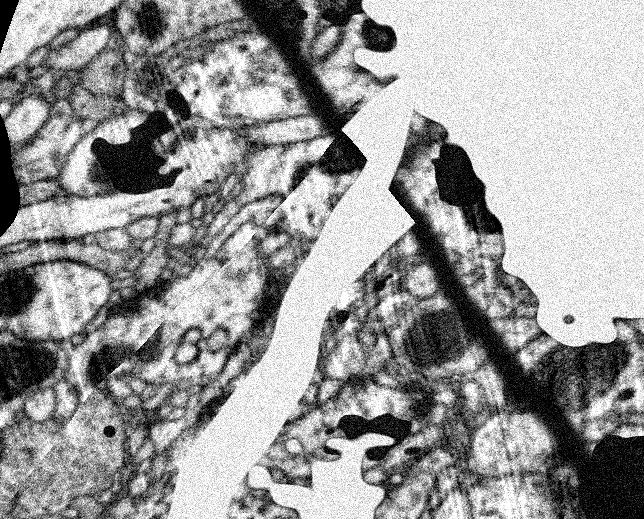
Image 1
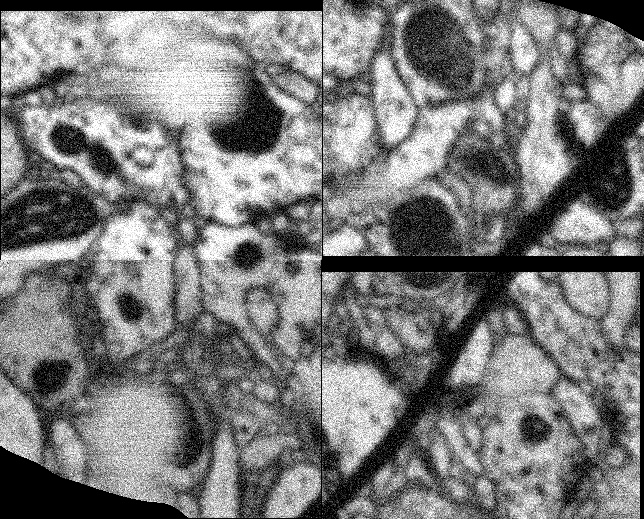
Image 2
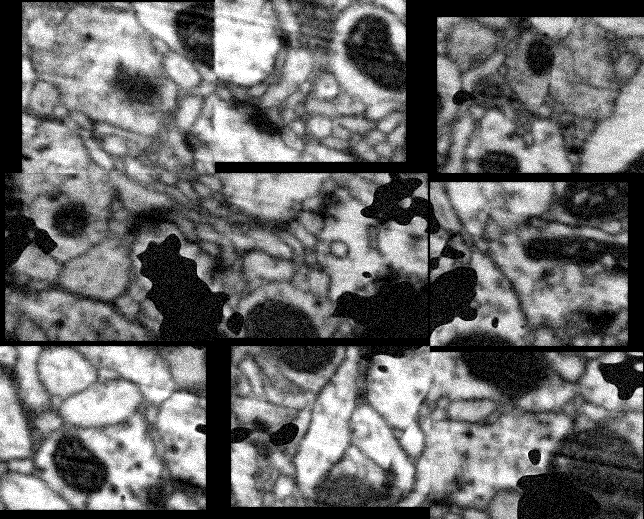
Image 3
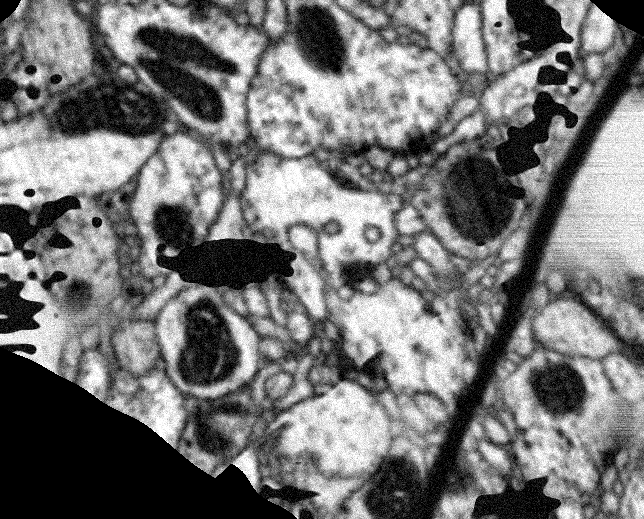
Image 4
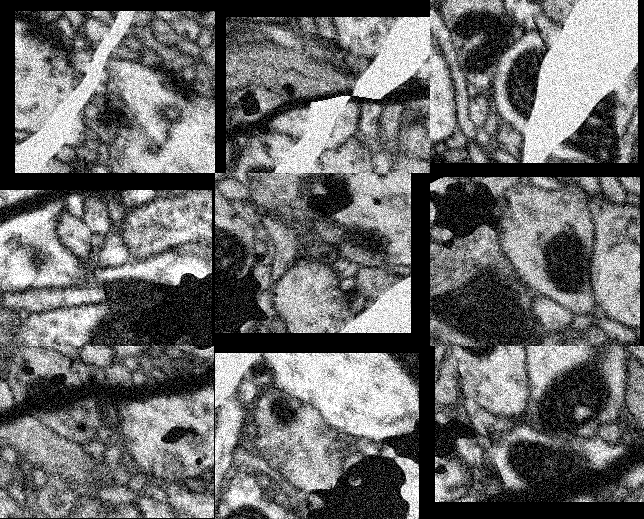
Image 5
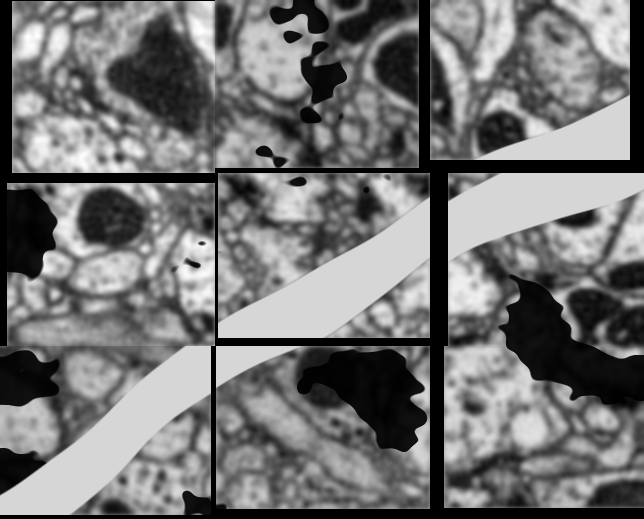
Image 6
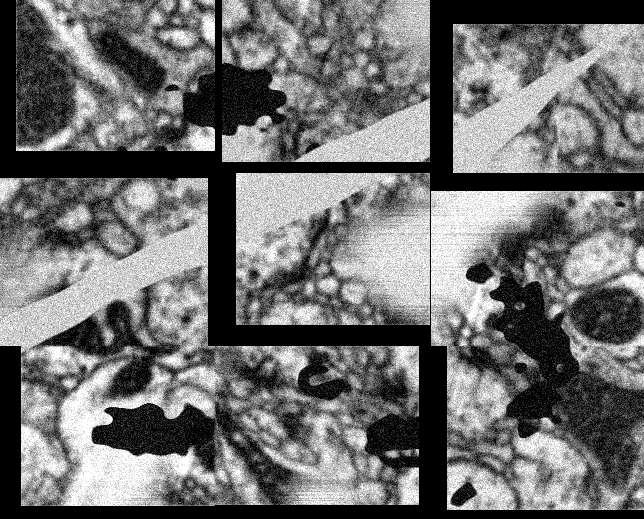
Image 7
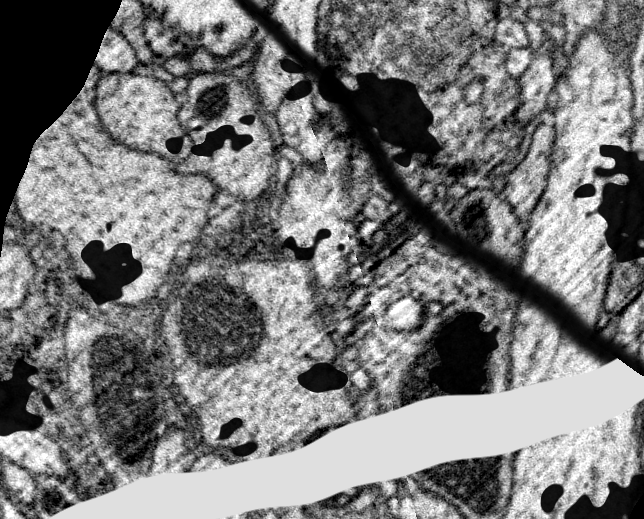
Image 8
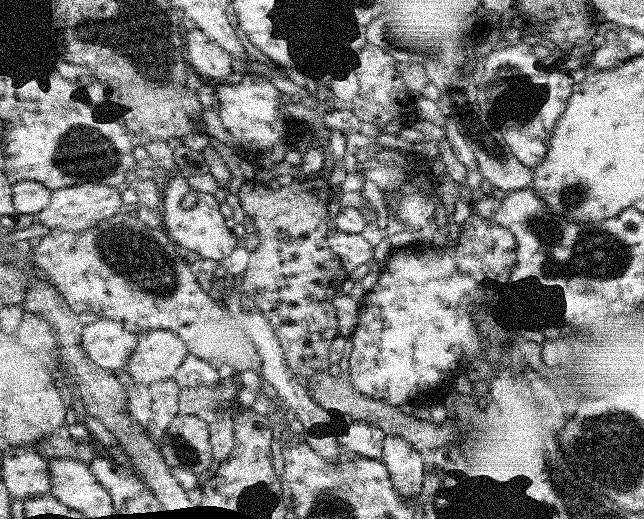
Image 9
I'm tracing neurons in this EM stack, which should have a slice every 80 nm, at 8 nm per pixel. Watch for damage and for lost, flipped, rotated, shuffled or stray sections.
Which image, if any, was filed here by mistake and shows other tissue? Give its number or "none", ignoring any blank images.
8

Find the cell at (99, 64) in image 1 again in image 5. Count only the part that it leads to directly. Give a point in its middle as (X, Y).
(564, 0)

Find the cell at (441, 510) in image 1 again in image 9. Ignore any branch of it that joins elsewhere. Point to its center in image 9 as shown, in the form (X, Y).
(159, 354)

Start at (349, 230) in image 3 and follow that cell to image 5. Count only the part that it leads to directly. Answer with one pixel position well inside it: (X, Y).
(203, 148)

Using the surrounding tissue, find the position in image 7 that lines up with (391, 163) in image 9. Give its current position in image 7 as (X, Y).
(291, 363)

